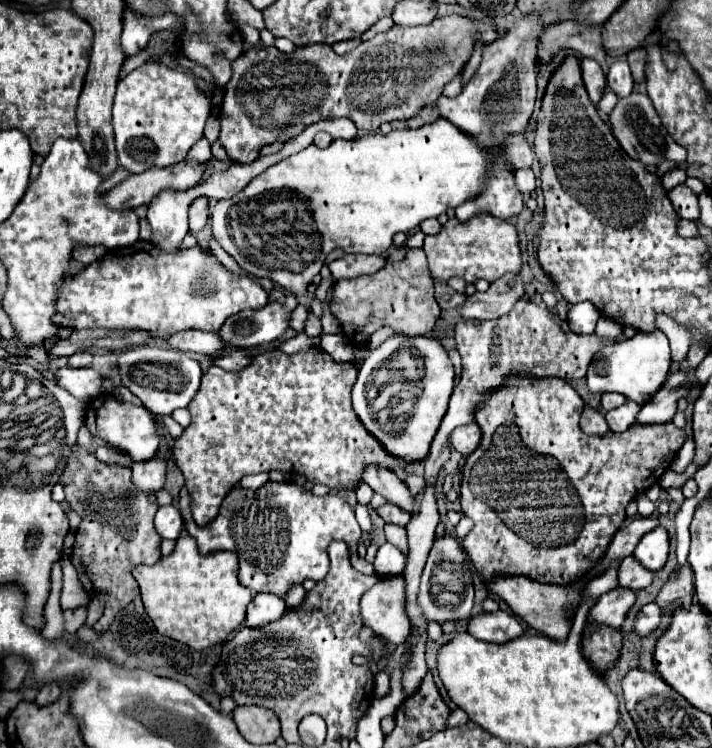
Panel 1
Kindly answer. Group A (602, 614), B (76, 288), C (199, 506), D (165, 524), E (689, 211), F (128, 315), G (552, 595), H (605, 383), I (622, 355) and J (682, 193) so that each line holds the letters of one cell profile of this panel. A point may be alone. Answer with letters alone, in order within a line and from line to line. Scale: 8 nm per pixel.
A
B F
C
D
E J
G
H I

